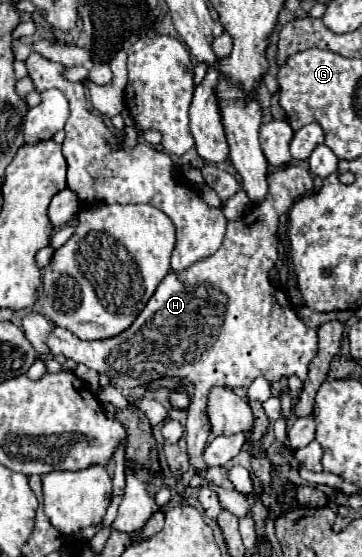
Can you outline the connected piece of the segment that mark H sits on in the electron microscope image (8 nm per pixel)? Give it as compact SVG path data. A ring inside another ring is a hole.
M289 165L277 173L269 175L269 193L265 201L253 203L251 211L237 221L227 223L227 233L211 257L191 265L185 273L167 273L161 285L155 289L153 297L147 301L145 309L137 315L133 325L119 333L117 337L83 341L67 329L55 327L49 337L49 347L55 355L65 355L75 363L83 363L111 379L115 387L133 389L137 385L147 385L161 377L183 377L193 383L193 399L197 397L197 407L191 407L187 417L187 453L191 465L199 475L207 471L203 463L203 449L209 435L207 399L213 387L249 387L257 377L265 377L275 383L283 377L297 375L301 381L307 377L307 365L317 355L317 331L307 327L289 305L285 293L275 293L269 283L269 269L277 261L277 225L279 215L287 213L297 199L313 191L313 177L301 165Z

